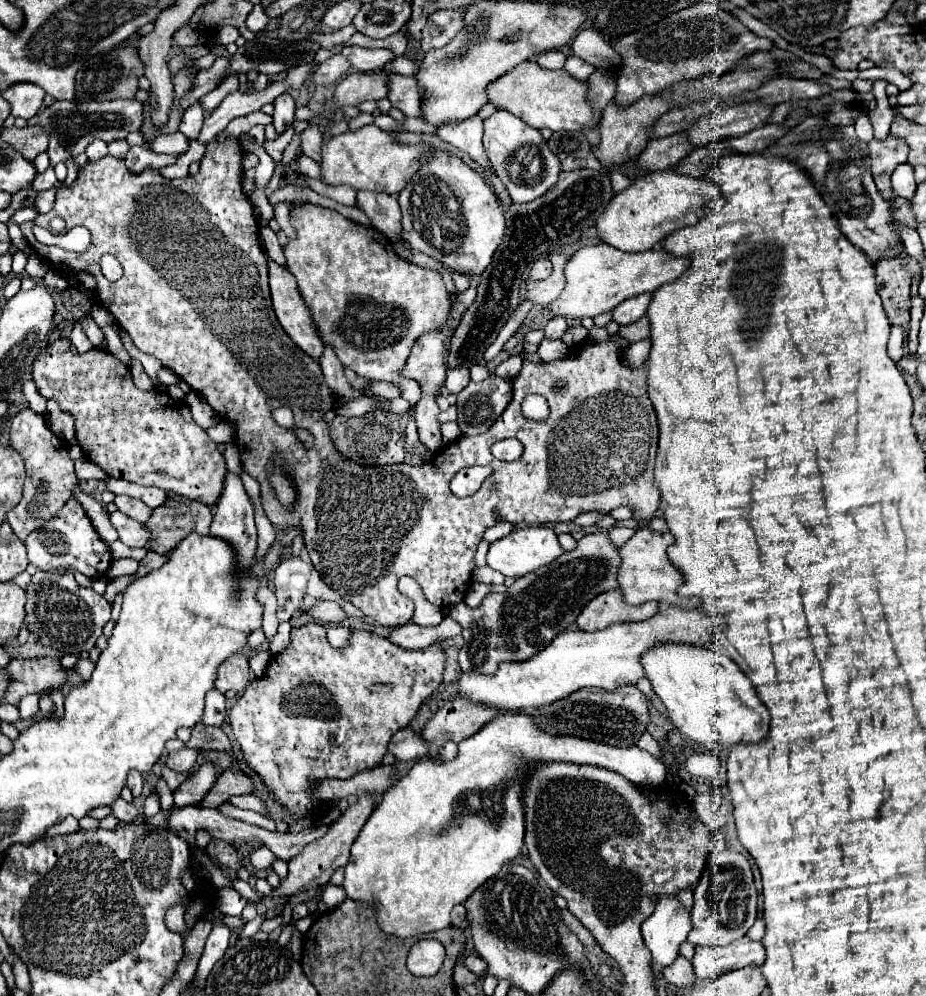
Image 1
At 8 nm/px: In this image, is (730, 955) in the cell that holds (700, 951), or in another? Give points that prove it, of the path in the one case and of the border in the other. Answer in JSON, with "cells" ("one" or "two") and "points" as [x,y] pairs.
{"cells":"one","points":[[721,952]]}

